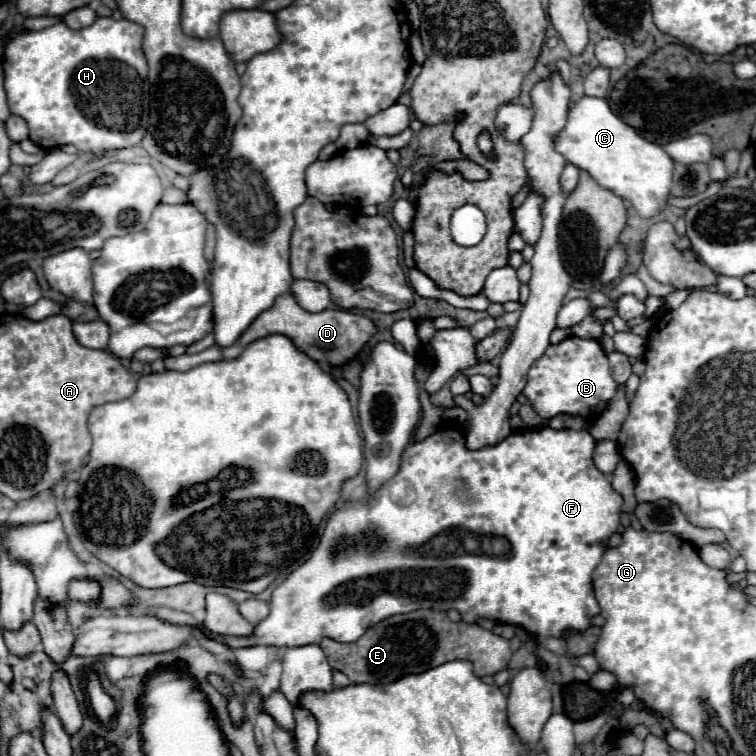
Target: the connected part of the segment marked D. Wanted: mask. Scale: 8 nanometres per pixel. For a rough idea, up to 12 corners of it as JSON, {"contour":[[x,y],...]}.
{"contour":[[280,295],[232,347],[274,333],[324,369],[356,359],[376,333],[346,309],[310,313]]}

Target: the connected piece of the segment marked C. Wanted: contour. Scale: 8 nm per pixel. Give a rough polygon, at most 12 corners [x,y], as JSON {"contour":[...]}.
{"contour":[[606,99],[570,109],[556,149],[640,217],[668,205],[674,161]]}

